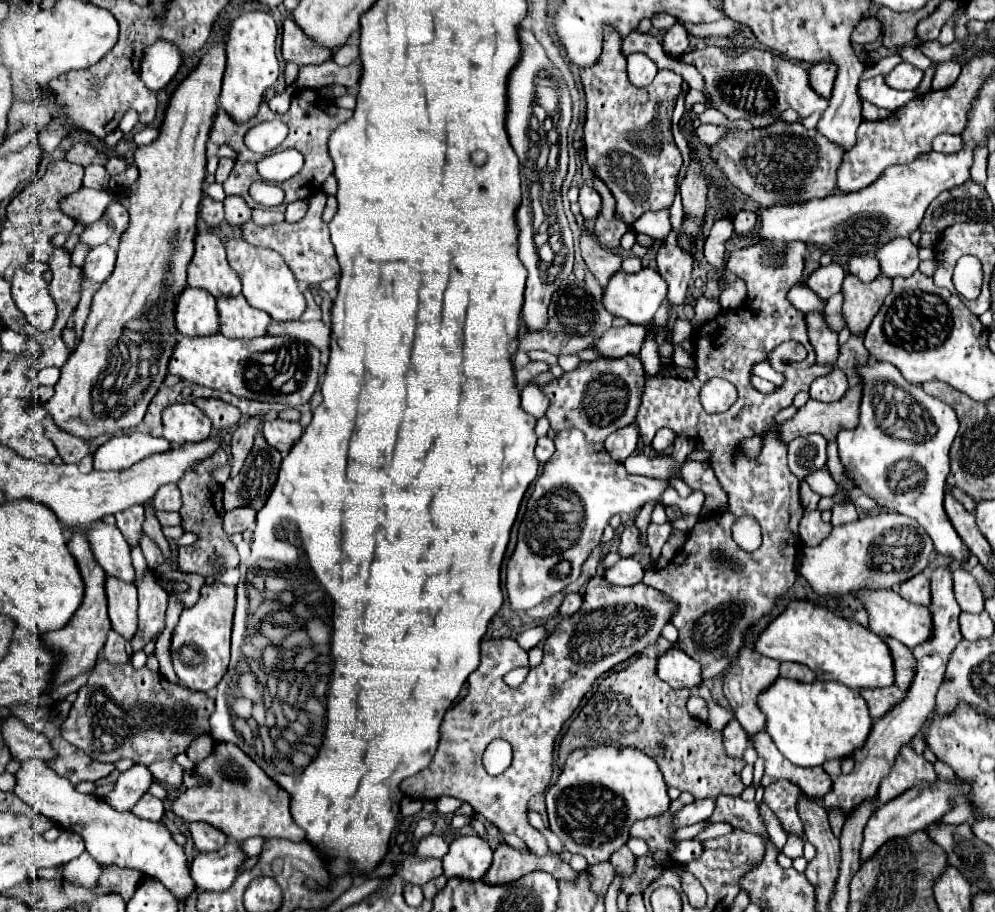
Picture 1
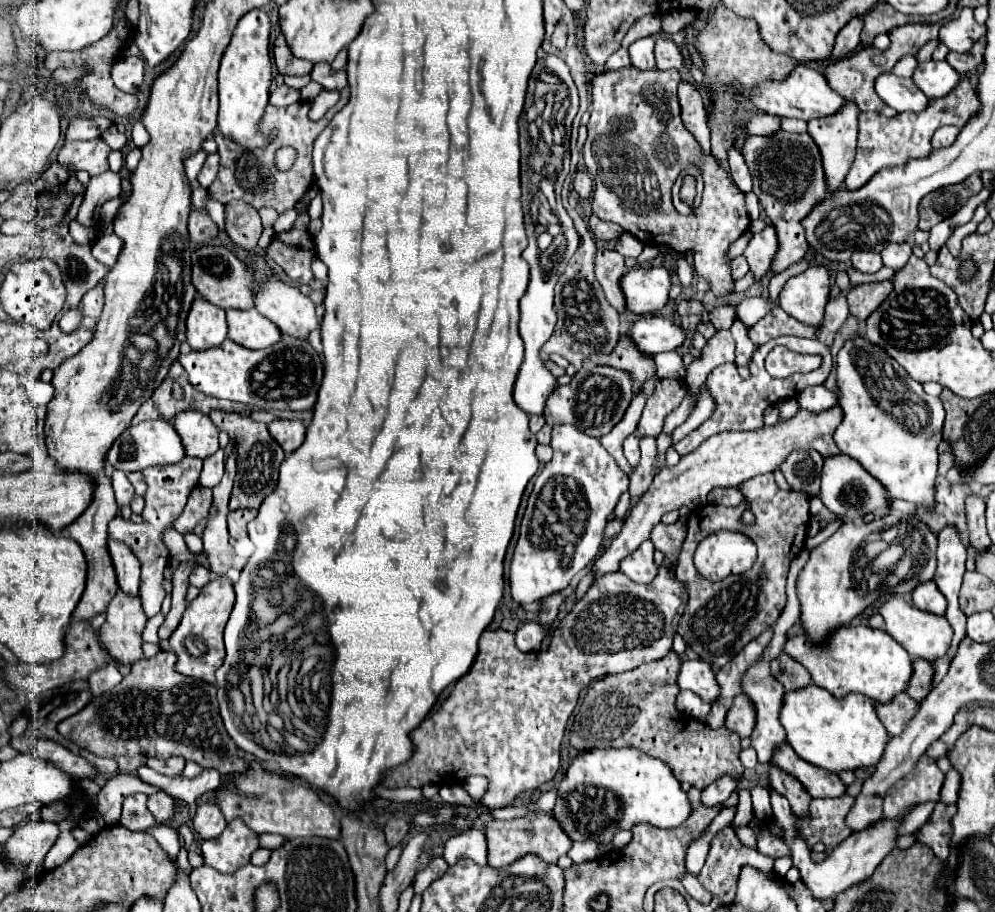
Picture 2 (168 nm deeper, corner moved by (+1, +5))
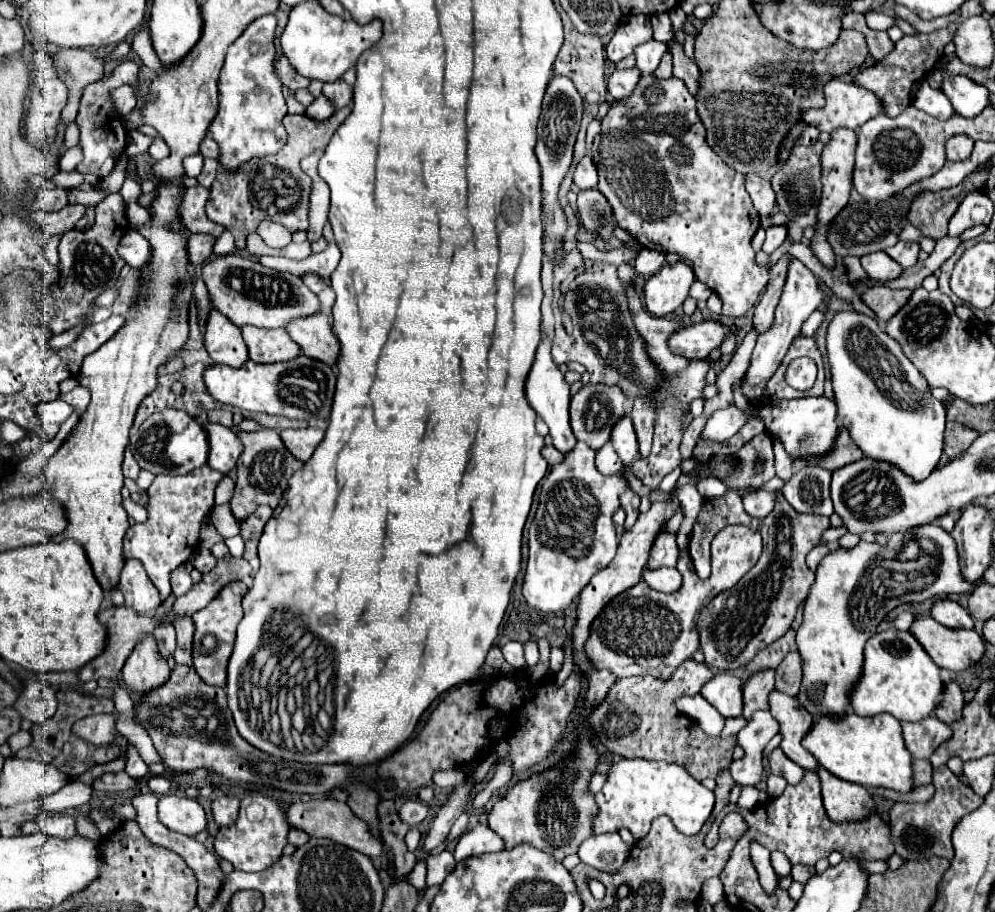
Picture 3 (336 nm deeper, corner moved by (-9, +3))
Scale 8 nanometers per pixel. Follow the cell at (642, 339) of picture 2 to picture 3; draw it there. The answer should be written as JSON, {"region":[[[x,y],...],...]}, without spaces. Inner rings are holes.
{"region":[[[702,321],[698,325],[688,325],[682,331],[674,333],[668,343],[672,353],[688,359],[706,359],[714,349],[730,335],[730,329],[718,321]]]}

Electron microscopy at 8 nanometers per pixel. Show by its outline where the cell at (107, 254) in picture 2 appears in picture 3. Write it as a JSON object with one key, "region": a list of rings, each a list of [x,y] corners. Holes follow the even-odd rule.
{"region":[[[130,229],[120,241],[120,255],[130,267],[138,269],[150,263],[152,247],[144,235],[140,235],[136,229]]]}

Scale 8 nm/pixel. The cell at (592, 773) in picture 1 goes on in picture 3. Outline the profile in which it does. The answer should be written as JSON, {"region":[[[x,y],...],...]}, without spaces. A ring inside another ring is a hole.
{"region":[[[620,759],[612,765],[602,791],[596,793],[596,803],[600,813],[596,817],[594,835],[626,827],[632,831],[634,839],[640,841],[648,835],[652,819],[660,815],[668,815],[680,833],[696,835],[714,809],[714,793],[680,765],[646,759]]]}

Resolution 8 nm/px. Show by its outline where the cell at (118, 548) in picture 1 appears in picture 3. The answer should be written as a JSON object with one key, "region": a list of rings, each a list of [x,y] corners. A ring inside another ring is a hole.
{"region":[[[136,559],[126,561],[120,573],[118,587],[124,593],[126,605],[138,613],[154,613],[162,605],[158,589],[148,579],[148,575],[144,573],[144,567]]]}

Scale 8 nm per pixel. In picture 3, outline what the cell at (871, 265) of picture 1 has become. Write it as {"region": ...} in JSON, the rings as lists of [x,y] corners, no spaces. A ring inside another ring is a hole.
{"region":[[[884,251],[864,255],[860,261],[862,261],[862,267],[864,267],[864,271],[868,273],[868,277],[872,281],[892,281],[892,279],[898,279],[902,275],[902,271],[904,271]]]}

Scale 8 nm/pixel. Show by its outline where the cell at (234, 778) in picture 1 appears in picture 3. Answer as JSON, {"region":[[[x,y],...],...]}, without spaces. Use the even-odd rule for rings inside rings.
{"region":[[[312,799],[312,801],[306,801],[306,803],[298,801],[298,803],[290,805],[290,809],[286,811],[286,817],[288,817],[290,827],[302,829],[310,837],[326,837],[334,843],[346,845],[354,851],[360,851],[360,853],[368,855],[370,859],[378,859],[384,851],[382,841],[370,833],[370,825],[366,821],[362,821],[360,817],[356,817],[352,813],[352,809],[342,801],[334,801],[334,799]]]}

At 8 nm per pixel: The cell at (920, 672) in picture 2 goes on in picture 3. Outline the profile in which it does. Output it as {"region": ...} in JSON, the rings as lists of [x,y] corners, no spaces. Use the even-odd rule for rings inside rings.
{"region":[[[948,681],[948,683],[946,683],[946,689],[944,689],[942,705],[936,709],[934,715],[936,715],[942,723],[952,725],[954,721],[960,719],[962,709],[964,709],[964,697],[962,697],[962,691],[960,691],[960,687],[958,687],[954,681]]]}

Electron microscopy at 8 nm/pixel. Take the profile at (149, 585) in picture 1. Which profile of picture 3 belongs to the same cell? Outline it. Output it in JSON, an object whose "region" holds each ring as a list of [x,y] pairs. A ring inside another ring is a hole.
{"region":[[[204,465],[182,477],[156,477],[148,487],[148,519],[126,531],[124,559],[138,559],[144,565],[162,599],[170,595],[170,573],[196,553],[200,527],[214,507],[214,489],[222,479],[222,473]]]}

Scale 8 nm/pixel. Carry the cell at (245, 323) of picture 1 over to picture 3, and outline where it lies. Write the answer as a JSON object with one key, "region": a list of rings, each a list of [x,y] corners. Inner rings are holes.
{"region":[[[242,327],[242,337],[248,345],[250,359],[256,363],[292,361],[300,355],[300,347],[290,339],[286,329],[258,329]]]}

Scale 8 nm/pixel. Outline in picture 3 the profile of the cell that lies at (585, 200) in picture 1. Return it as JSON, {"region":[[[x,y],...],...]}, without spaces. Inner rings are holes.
{"region":[[[586,155],[574,169],[574,185],[578,189],[596,189],[598,187],[598,175],[596,165],[590,155]]]}

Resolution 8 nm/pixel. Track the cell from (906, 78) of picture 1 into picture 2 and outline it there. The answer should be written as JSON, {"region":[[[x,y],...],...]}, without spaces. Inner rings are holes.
{"region":[[[946,61],[918,63],[912,75],[912,81],[916,83],[916,87],[932,99],[948,95],[956,87],[958,79],[960,79],[960,73],[954,71]]]}

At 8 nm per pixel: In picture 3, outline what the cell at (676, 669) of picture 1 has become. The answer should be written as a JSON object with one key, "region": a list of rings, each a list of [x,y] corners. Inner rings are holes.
{"region":[[[718,673],[714,679],[704,685],[702,697],[714,705],[722,717],[742,717],[744,699],[742,699],[742,679],[734,673]]]}

